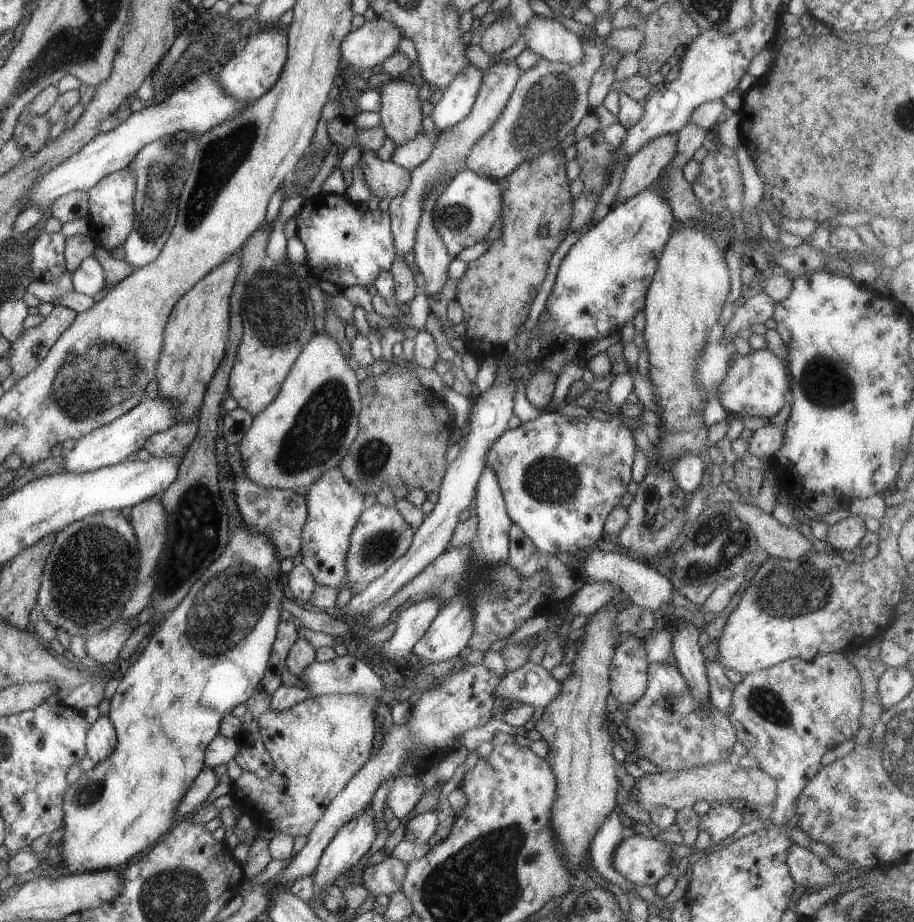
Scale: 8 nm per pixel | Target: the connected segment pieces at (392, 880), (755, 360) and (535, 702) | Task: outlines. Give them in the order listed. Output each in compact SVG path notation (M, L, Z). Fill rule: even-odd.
M387 856L385 860L371 865L366 865L362 871L362 886L369 894L383 894L390 896L402 888L401 883L405 874L405 863L399 859Z
M766 348L750 349L746 355L733 352L725 378L717 389L719 402L728 414L741 415L741 418L753 416L768 420L773 418L785 404L787 376L788 373L781 360Z
M527 661L517 670L500 677L492 696L510 705L525 704L544 709L547 702L559 694L559 688L561 681L551 678L549 671L541 664Z

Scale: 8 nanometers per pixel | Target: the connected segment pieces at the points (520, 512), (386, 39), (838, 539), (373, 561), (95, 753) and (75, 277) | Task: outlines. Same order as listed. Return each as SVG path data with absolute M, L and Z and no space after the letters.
M555 411L550 413L541 413L535 420L531 422L523 422L517 428L505 429L501 436L497 436L493 440L493 444L489 446L487 454L485 454L485 465L489 466L495 476L497 476L497 484L501 489L505 510L507 516L511 519L513 525L517 525L523 534L533 543L533 546L543 555L548 553L565 552L587 548L591 546L601 536L602 526L607 515L619 505L621 496L627 490L627 483L631 480L631 462L633 462L633 455L635 454L635 443L632 431L627 428L623 421L615 416L609 416L609 420L595 419L593 417L583 418L577 417L575 419L567 420L563 416L559 416Z
M375 17L374 20L365 21L359 28L351 29L341 40L340 58L359 72L364 68L371 69L387 60L393 52L398 52L401 38L401 30L397 30L391 22Z
M847 516L828 526L824 541L831 545L835 550L857 550L857 544L863 534L866 526L860 516Z
M374 502L369 508L364 508L351 531L345 556L345 584L348 585L351 594L361 592L374 578L381 576L399 556L405 554L411 544L413 533L414 528L405 522L395 507L389 508Z
M107 714L99 715L95 722L85 733L86 756L91 758L94 764L103 762L114 750L116 745L116 734L111 720Z
M93 256L85 258L70 275L73 291L90 297L106 286L105 272L98 259Z

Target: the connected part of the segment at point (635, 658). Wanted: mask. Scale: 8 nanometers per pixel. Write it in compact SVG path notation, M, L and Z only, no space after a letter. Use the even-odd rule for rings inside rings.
M633 636L614 648L609 664L610 693L618 704L632 705L647 688L647 656L643 640Z

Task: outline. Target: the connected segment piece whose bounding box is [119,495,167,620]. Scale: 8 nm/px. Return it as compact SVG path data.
M159 495L145 498L131 507L131 528L137 540L137 548L139 548L139 566L137 566L137 574L135 574L135 588L131 592L131 598L123 604L119 618L128 620L134 618L149 604L149 596L153 590L153 572L155 572L155 564L159 560L159 554L163 550L165 544L165 510L161 506L161 498Z

